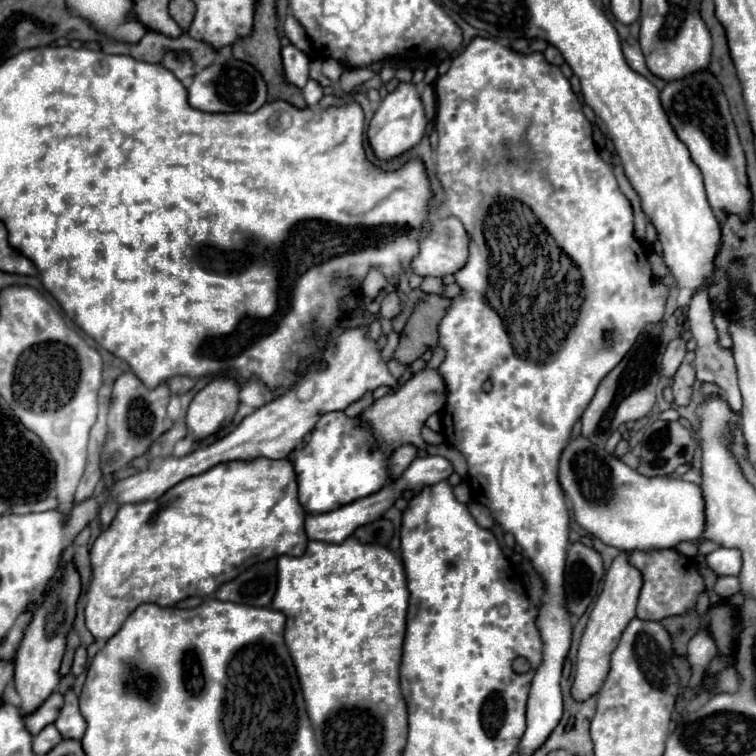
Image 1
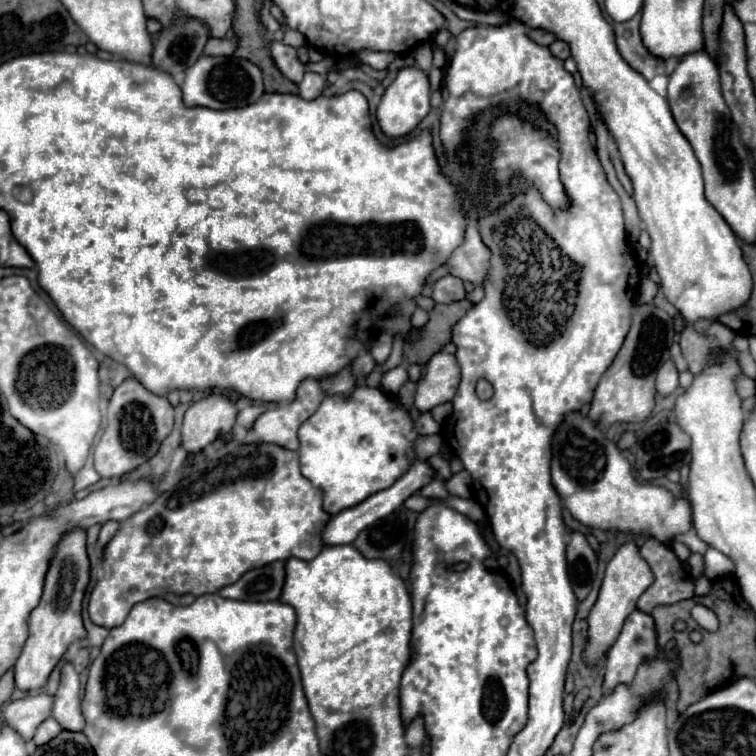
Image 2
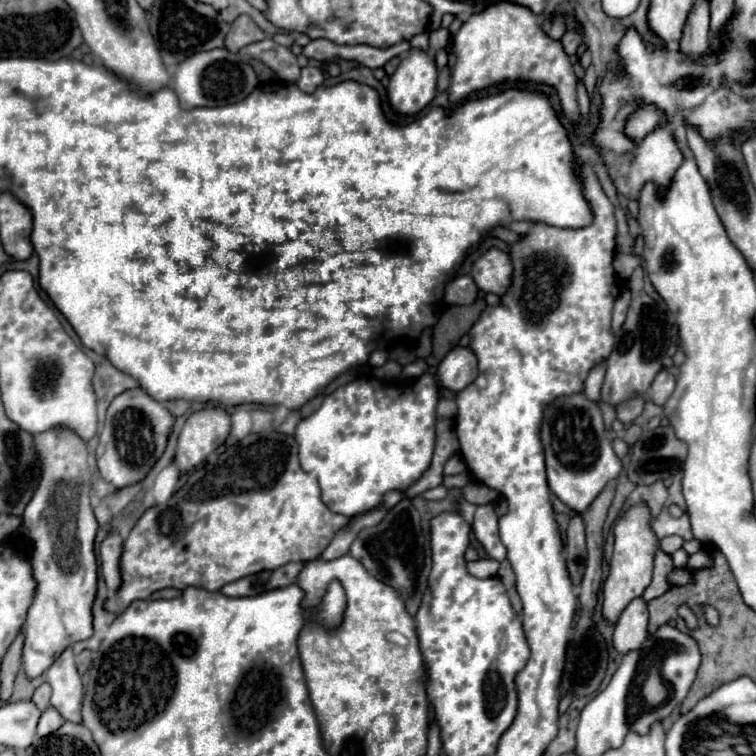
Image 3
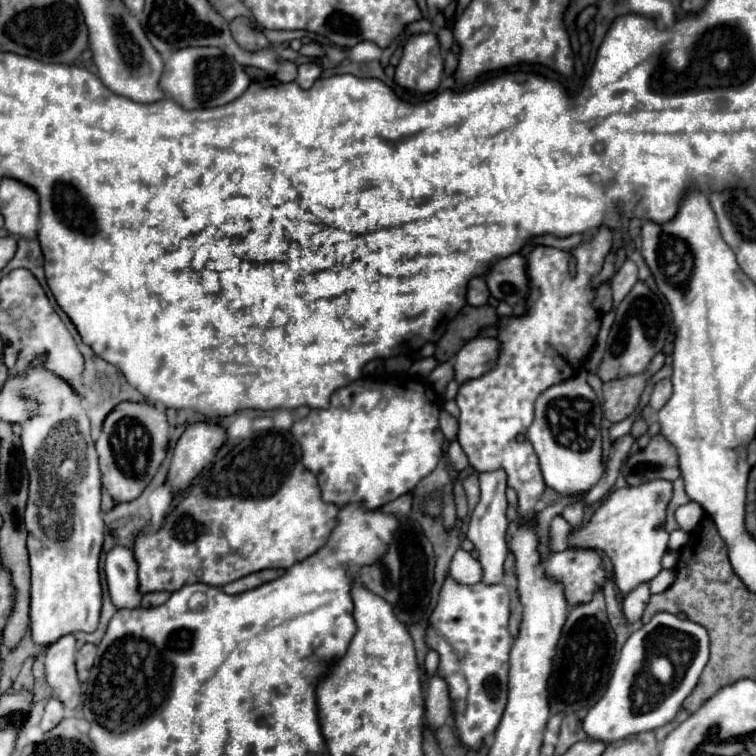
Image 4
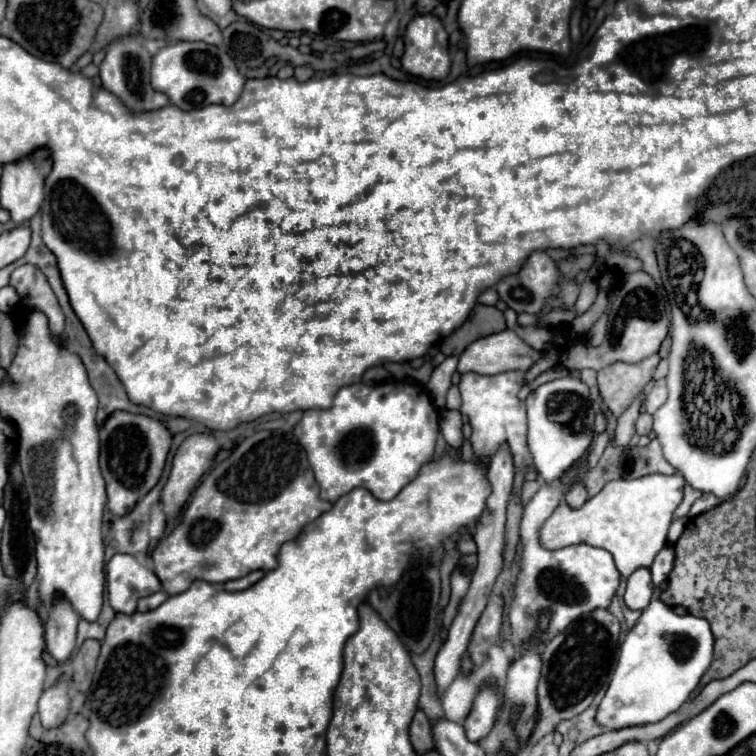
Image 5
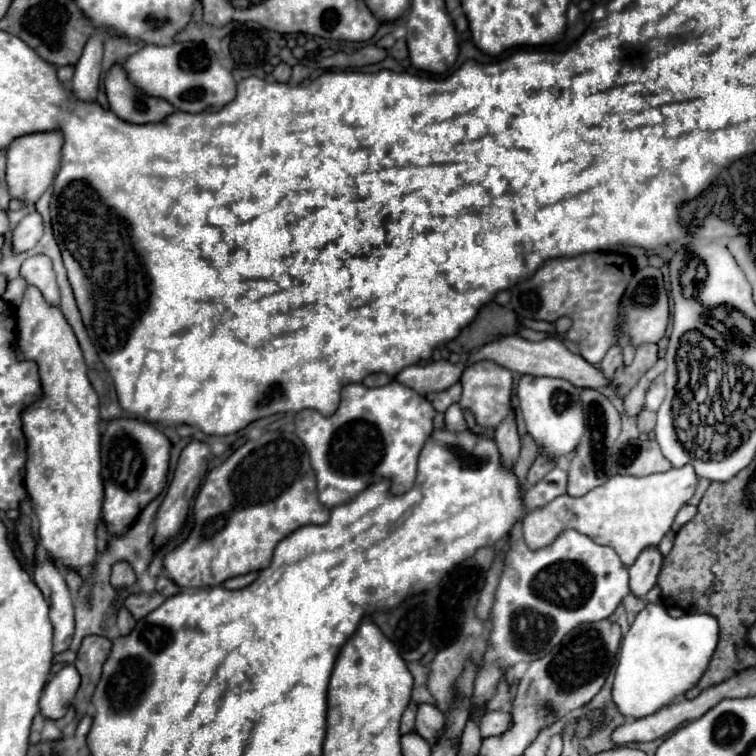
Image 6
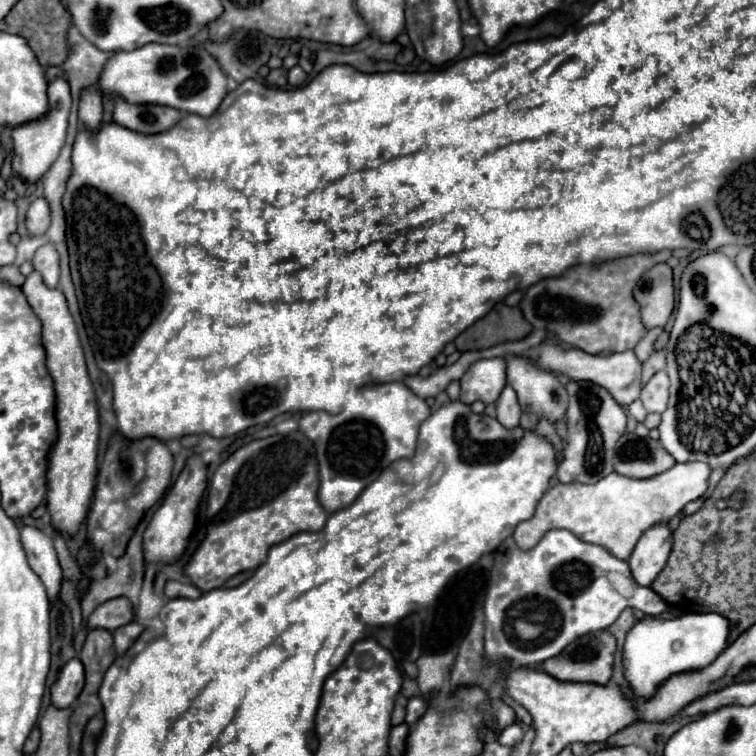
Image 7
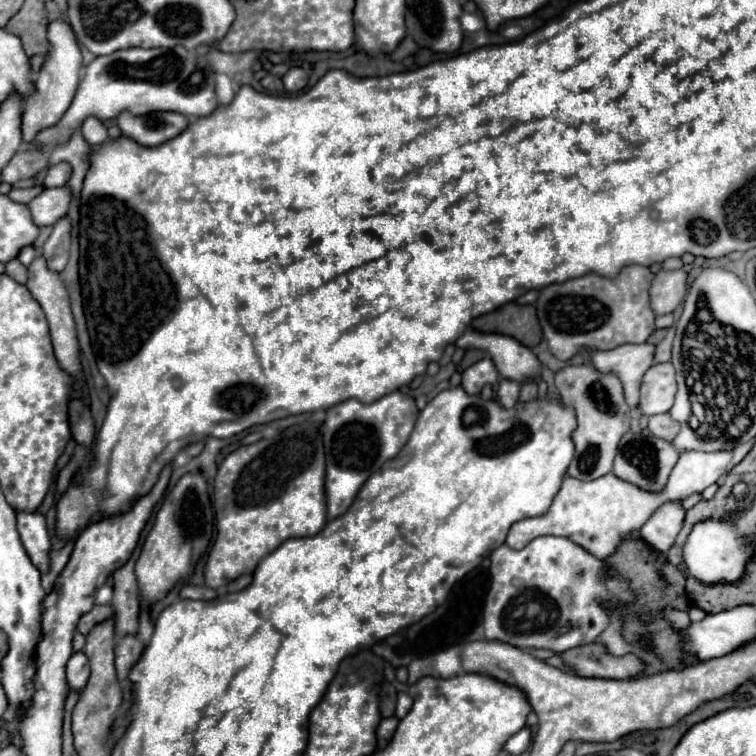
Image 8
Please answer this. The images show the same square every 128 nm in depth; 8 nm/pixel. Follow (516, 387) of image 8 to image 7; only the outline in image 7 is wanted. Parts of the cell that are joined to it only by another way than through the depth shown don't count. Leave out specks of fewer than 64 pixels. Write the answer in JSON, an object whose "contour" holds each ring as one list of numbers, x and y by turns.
{"contour":[[506,386,500,394,500,398,496,400,496,418,506,426,506,428,514,428,518,426,522,408,518,402,518,396,514,392,512,386]]}

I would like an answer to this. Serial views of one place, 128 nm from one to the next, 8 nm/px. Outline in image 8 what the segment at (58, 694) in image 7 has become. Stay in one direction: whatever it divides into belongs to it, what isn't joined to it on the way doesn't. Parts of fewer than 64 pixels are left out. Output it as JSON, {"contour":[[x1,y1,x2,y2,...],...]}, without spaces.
{"contour":[[74,652,72,658,68,660,66,666,66,678,68,678,68,686,82,690,88,682,90,676,90,668,88,668,88,658,84,652]]}

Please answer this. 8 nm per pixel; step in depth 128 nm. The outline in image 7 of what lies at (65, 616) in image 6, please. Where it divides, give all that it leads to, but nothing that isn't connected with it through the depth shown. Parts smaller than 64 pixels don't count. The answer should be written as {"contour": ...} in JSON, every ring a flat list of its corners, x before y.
{"contour":[[22,526,22,546,26,550,30,568,44,582,48,598,56,602,62,582,62,568,52,546,52,538,34,526]]}

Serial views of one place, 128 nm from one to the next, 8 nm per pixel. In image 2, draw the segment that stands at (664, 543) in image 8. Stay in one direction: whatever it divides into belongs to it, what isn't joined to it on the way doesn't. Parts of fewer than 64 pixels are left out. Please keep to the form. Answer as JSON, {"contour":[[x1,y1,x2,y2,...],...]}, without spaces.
{"contour":[[634,610,608,650,604,670,604,694,612,692,616,684,630,684,642,658,654,658,658,654,656,628,650,614]]}

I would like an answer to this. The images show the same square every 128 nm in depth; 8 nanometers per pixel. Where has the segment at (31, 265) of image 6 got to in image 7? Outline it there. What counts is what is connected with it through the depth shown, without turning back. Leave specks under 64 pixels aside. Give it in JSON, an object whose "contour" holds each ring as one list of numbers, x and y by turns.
{"contour":[[52,242,40,246,32,258,34,270,38,270,44,276,44,282,50,288,58,286,58,278,60,278,60,254,56,252,56,246]]}

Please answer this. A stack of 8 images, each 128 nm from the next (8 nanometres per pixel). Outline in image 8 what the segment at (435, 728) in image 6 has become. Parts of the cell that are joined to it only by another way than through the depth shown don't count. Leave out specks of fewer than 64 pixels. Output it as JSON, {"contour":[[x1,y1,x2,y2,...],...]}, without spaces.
{"contour":[[400,692,396,698,396,718,404,718,410,706,412,706,412,698,408,694]]}

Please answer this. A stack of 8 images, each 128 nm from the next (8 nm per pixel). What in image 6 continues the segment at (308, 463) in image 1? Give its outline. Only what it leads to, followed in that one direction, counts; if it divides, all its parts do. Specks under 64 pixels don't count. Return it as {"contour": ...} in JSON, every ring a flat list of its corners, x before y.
{"contour":[[390,380,380,388,366,388,364,384,348,384,342,388,342,402,334,416,322,416,316,410,302,410,296,414,296,434,304,442,310,454,312,468,318,480,318,498,324,506,334,508,338,504,350,502,366,486,380,482,382,478,392,480,392,492,402,494,412,488,416,478,416,462,424,440,432,434,432,420,436,410,432,404,416,390]]}

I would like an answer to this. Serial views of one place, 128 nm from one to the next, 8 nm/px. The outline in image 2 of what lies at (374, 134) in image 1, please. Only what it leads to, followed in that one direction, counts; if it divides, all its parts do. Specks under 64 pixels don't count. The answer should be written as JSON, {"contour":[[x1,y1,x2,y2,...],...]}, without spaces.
{"contour":[[410,66,410,68,402,68,398,72,396,80,386,88,386,92,378,104,378,110,376,110,376,118,378,118,382,132,396,138,396,136,404,136,404,134,412,132,428,112,430,112,428,74,424,70,420,70,418,66]]}

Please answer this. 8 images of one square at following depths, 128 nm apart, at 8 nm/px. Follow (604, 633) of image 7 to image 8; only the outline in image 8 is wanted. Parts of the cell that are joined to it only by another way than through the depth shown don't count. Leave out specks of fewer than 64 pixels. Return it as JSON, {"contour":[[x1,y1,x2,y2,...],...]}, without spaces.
{"contour":[[586,644,564,652,564,662,580,676,626,680,644,672,646,664,634,654,612,656,600,644]]}

